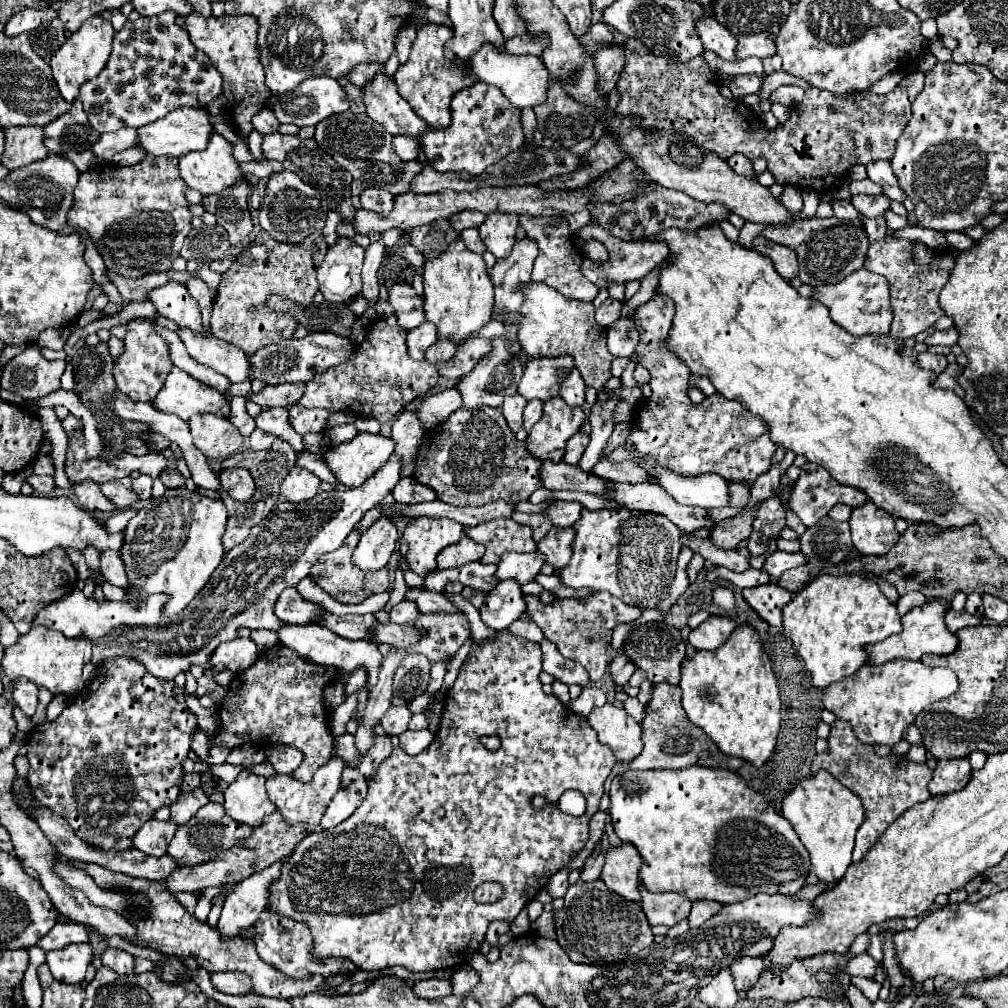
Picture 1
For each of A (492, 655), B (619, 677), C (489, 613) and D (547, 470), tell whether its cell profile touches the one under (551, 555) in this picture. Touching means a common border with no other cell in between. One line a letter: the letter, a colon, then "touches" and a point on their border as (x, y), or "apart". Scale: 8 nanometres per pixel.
A: apart
B: apart
C: apart
D: apart

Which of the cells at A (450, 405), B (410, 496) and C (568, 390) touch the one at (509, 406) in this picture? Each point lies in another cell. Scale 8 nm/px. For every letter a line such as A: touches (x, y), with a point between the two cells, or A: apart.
A: apart
B: apart
C: apart

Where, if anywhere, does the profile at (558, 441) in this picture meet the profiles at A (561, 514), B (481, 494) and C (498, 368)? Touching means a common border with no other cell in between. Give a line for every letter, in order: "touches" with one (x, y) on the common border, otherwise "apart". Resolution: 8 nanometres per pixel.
A: apart
B: touches (531, 453)
C: apart

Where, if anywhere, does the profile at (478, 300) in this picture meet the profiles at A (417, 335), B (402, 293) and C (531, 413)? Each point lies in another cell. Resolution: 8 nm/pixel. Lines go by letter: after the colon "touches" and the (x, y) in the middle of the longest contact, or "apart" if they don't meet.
A: touches (434, 325)
B: touches (423, 308)
C: apart

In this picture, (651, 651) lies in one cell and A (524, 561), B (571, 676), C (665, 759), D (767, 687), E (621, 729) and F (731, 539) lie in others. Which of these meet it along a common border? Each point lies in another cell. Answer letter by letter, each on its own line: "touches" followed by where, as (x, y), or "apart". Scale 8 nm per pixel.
A: apart
B: apart
C: touches (666, 683)
D: touches (680, 669)
E: apart
F: apart

